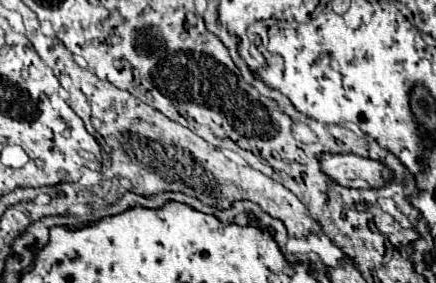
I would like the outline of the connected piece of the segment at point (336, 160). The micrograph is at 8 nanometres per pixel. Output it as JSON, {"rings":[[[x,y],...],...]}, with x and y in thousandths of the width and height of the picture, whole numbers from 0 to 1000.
{"rings":[[[736,548],[736,590],[745,611],[787,661],[819,661],[819,668],[874,668],[888,640],[878,625],[878,597],[888,590],[878,569],[860,569],[846,555],[823,548]]]}

